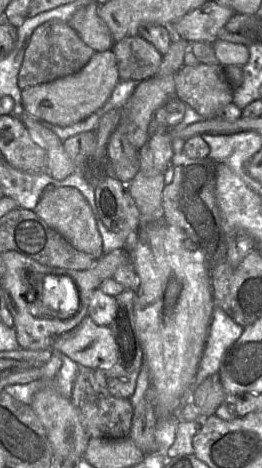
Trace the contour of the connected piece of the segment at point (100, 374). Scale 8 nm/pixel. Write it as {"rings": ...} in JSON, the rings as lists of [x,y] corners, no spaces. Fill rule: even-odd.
{"rings":[[[125,289],[115,296],[117,311],[113,321],[108,326],[117,344],[117,360],[110,367],[97,368],[94,375],[97,381],[111,395],[117,398],[130,398],[136,388],[138,375],[143,364],[143,350],[134,321],[135,290]]]}

